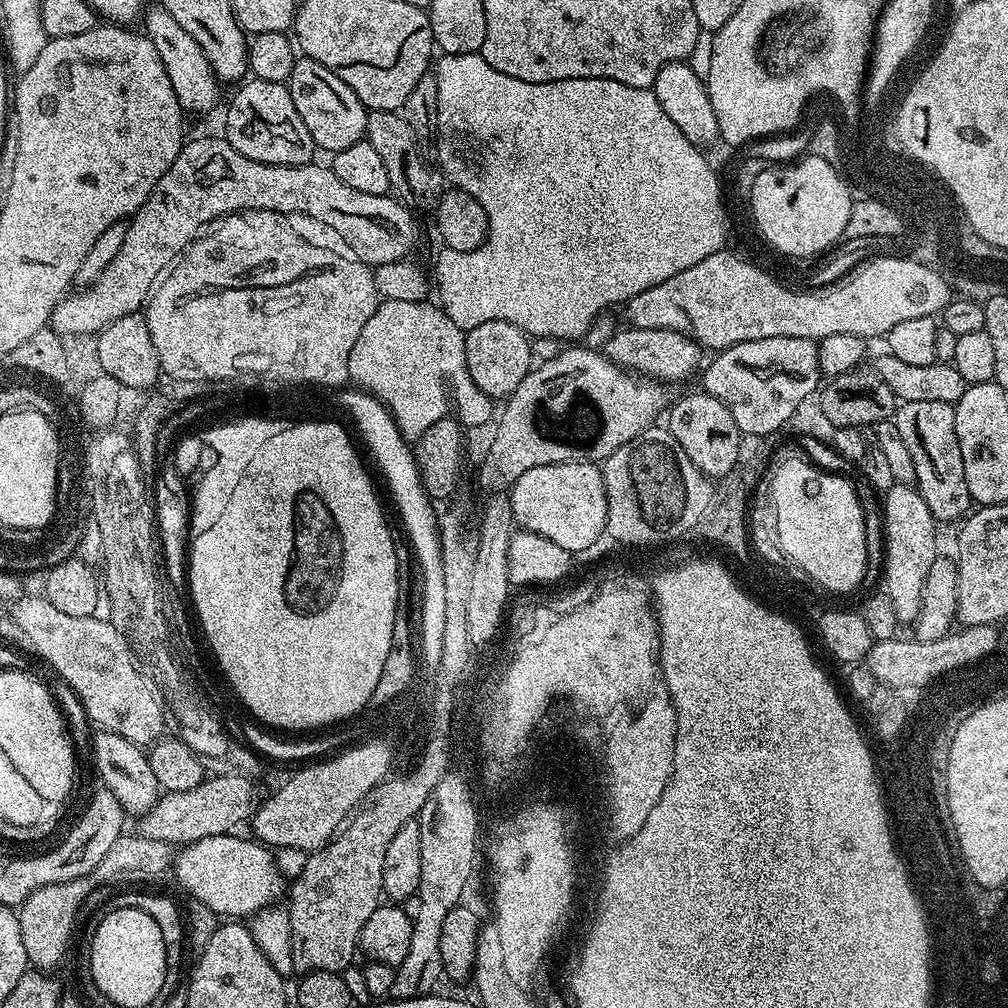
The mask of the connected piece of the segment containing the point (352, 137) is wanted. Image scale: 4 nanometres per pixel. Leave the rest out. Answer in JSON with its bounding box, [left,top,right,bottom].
[287,55,369,154]

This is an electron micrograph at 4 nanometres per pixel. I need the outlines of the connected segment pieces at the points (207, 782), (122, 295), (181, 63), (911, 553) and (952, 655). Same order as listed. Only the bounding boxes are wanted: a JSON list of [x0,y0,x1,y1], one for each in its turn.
[[139,775,262,846],[50,135,416,338],[142,2,221,113],[882,483,938,626],[866,624,1002,690]]

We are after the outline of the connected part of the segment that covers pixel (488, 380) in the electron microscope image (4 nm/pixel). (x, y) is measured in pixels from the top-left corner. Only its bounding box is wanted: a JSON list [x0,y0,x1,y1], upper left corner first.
[464,319,532,399]

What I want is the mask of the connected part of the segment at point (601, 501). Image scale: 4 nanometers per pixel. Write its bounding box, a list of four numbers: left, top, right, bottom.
[510,460,608,554]

